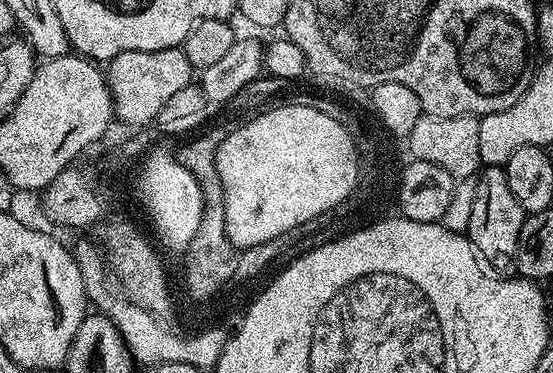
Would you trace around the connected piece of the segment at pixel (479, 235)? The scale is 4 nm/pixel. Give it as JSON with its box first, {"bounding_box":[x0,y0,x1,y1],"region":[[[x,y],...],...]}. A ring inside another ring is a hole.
{"bounding_box":[468,166,526,272],"region":[[[486,166],[476,178],[476,200],[472,204],[468,237],[483,259],[491,258],[494,261],[494,266],[498,269],[495,271],[510,272],[515,269],[513,257],[518,251],[518,237],[526,215],[520,200],[512,196],[512,188],[508,188],[505,169],[501,166]]]}

